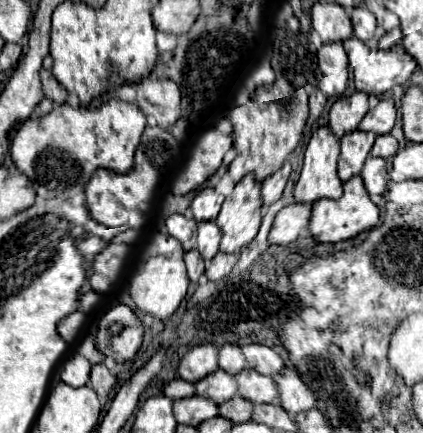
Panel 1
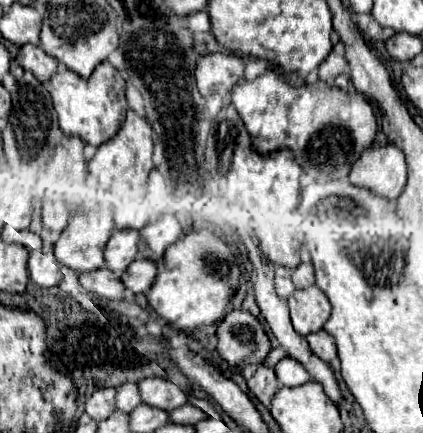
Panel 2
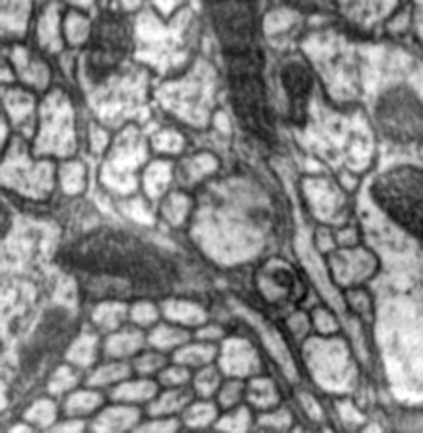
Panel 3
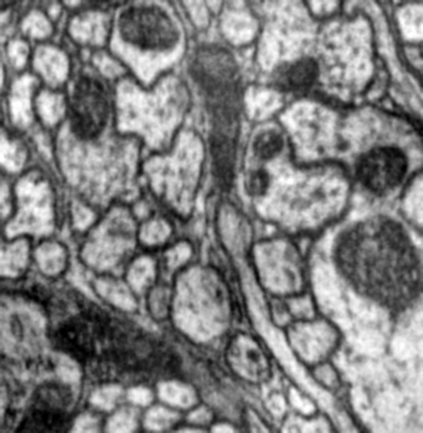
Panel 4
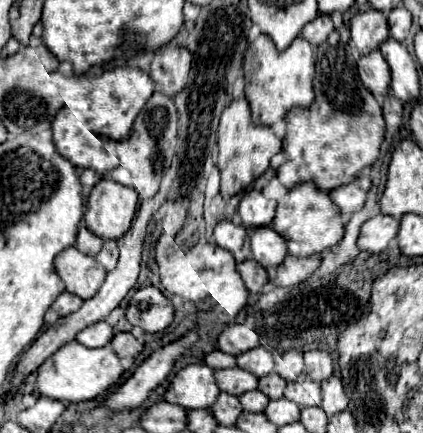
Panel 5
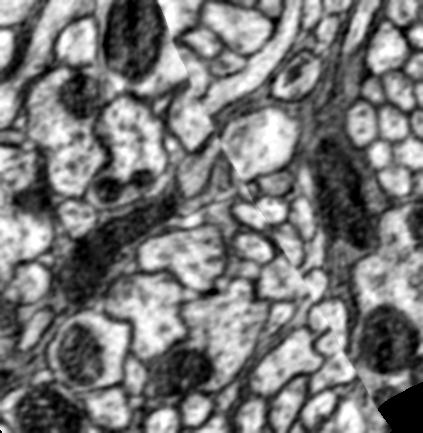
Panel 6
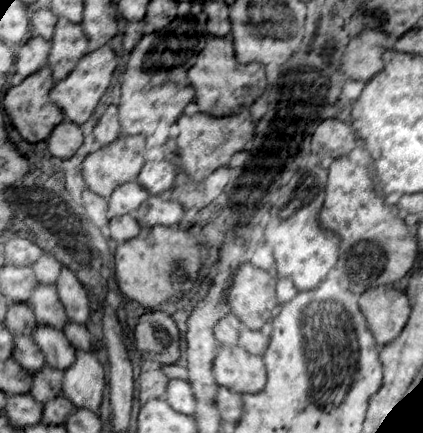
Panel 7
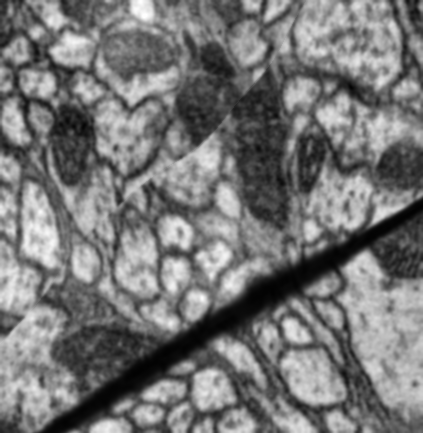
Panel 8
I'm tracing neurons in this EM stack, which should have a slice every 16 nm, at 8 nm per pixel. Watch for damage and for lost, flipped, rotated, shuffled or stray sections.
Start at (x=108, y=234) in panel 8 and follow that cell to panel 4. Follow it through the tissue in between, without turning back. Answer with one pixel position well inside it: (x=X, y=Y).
(x=84, y=219)

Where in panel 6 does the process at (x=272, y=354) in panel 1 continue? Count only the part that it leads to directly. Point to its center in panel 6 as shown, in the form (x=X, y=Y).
(x=397, y=181)

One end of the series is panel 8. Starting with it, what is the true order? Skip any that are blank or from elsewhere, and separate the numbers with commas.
8, 2, 7, 3, 1, 5, 6, 4

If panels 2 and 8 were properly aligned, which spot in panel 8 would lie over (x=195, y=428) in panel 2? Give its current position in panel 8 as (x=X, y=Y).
(x=191, y=378)

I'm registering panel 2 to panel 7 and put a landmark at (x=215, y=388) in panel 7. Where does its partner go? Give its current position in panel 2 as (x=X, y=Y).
(x=305, y=341)

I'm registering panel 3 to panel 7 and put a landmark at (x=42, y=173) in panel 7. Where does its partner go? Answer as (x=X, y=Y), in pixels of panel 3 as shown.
(x=73, y=220)

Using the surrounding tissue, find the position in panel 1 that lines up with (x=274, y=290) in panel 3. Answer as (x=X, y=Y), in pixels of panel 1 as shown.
(x=124, y=345)

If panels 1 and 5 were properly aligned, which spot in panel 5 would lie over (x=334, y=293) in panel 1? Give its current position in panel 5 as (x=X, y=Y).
(x=395, y=303)

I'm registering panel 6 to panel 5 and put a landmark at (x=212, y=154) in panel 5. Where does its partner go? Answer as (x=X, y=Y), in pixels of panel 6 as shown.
(x=165, y=228)

